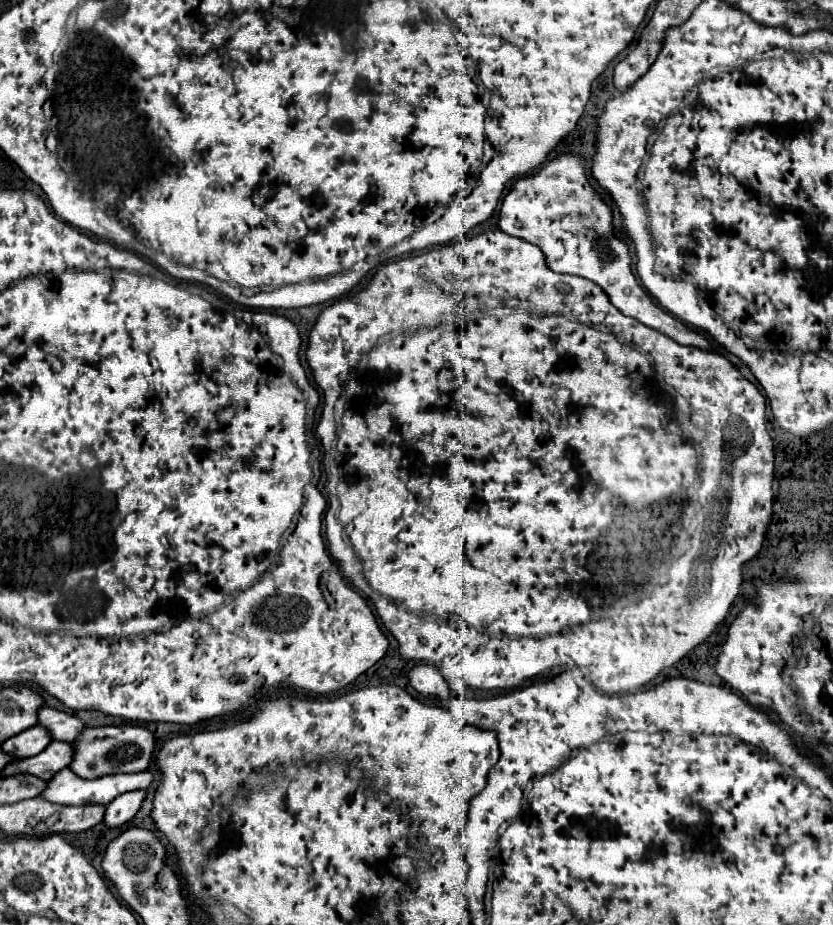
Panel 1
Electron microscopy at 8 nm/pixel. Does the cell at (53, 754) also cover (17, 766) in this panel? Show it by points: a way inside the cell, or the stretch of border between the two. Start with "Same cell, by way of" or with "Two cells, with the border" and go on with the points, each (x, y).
Same cell, by way of (35, 761)

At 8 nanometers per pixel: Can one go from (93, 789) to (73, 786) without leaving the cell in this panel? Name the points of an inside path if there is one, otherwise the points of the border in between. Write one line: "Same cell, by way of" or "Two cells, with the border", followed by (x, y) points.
Same cell, by way of (83, 789)

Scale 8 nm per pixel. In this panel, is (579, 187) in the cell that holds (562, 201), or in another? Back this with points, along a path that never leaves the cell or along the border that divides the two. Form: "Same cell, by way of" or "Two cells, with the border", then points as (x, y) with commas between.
Same cell, by way of (561, 191)

